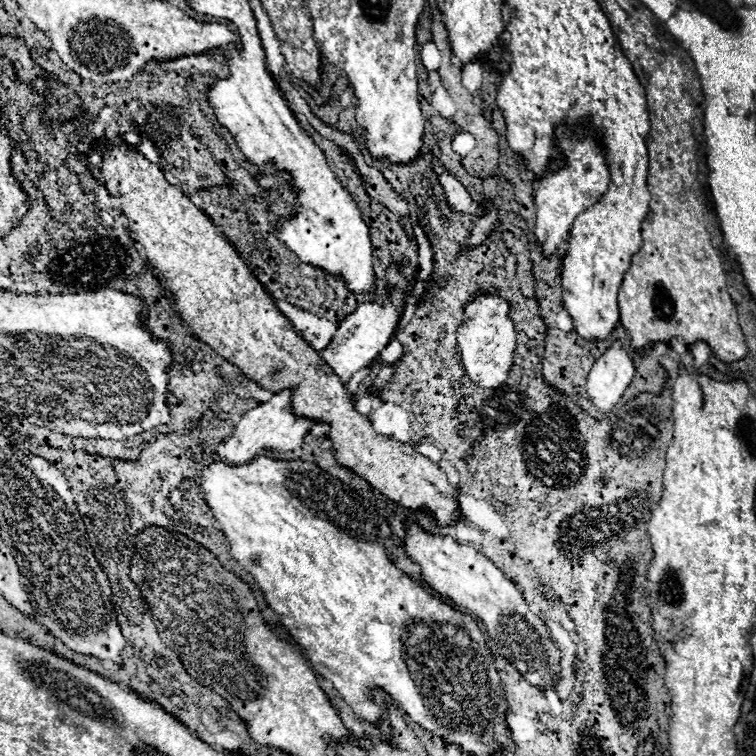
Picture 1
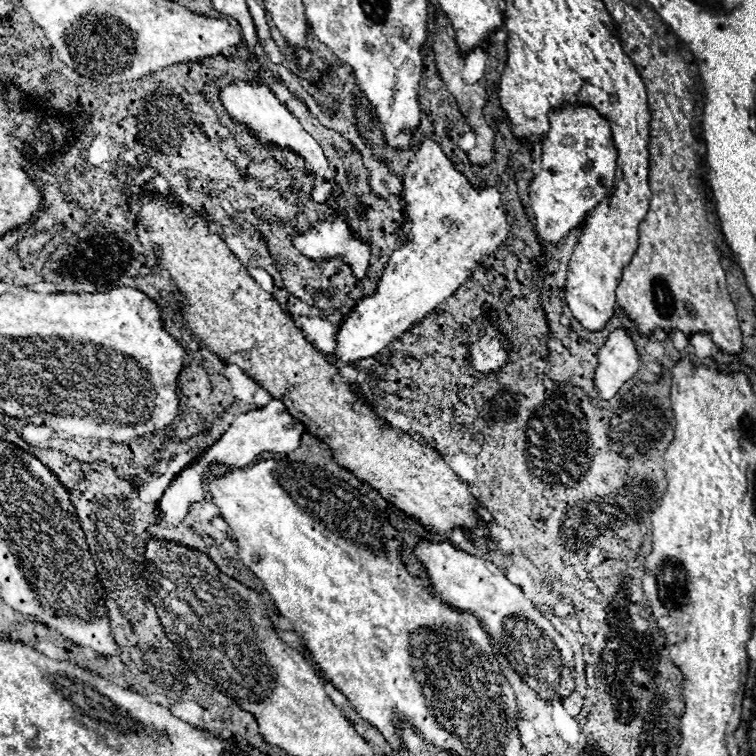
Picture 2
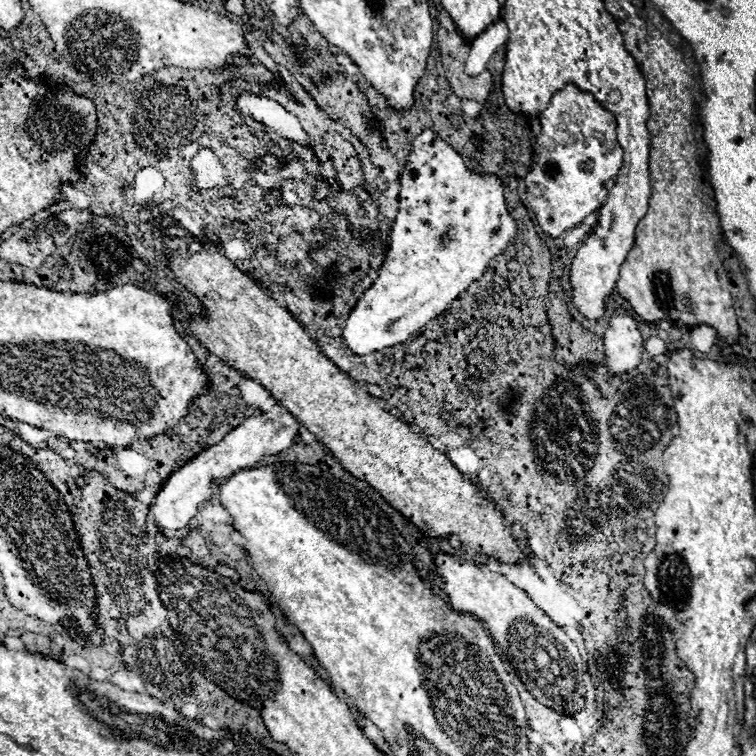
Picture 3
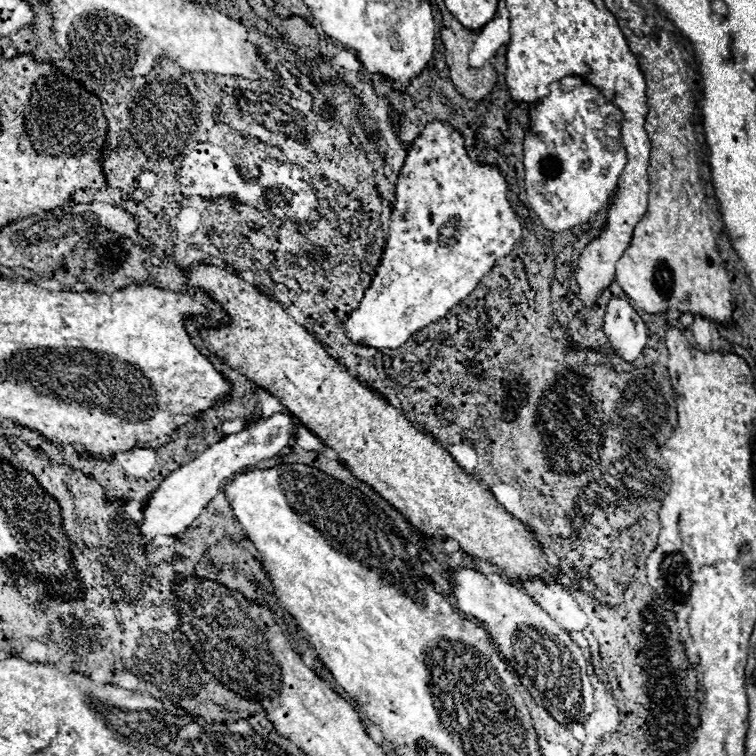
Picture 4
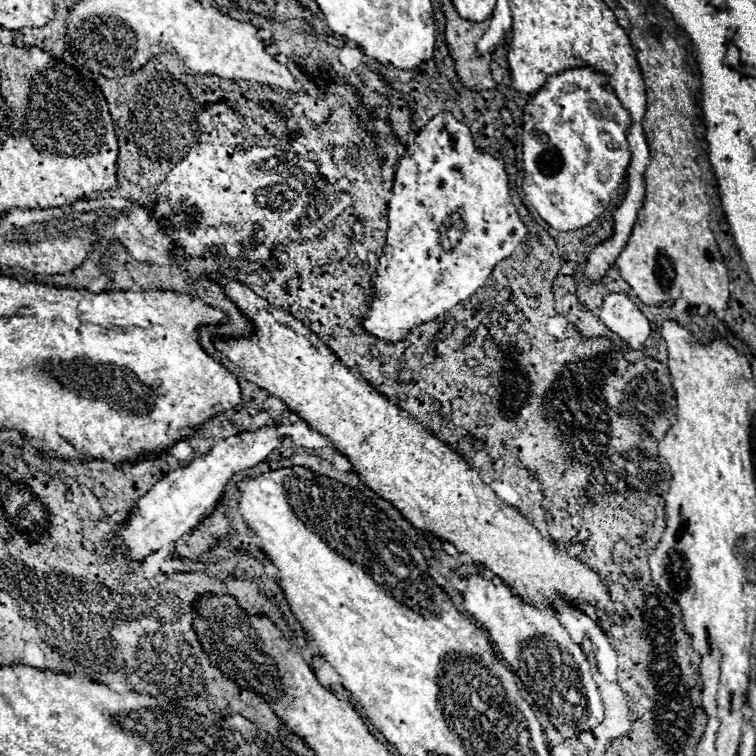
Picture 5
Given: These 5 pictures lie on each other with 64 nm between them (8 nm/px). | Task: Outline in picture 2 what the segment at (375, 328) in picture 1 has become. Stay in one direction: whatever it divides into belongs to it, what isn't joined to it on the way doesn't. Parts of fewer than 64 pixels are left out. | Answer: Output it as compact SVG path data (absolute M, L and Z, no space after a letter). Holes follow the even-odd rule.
M422 140L406 168L402 186L404 222L410 226L414 238L390 256L376 294L360 300L342 322L336 334L334 354L326 356L330 364L334 360L356 364L382 352L414 322L422 320L452 296L468 280L476 262L492 254L510 232L500 192L496 188L476 190L470 186L432 140Z

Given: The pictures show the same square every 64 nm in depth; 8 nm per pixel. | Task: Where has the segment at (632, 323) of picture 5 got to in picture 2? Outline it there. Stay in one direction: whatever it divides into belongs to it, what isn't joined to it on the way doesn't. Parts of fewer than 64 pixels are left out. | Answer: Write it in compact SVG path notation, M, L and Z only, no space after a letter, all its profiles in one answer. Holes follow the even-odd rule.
M626 330L612 332L598 352L598 368L592 380L600 400L612 400L620 386L636 374L638 366L640 360L630 334Z

